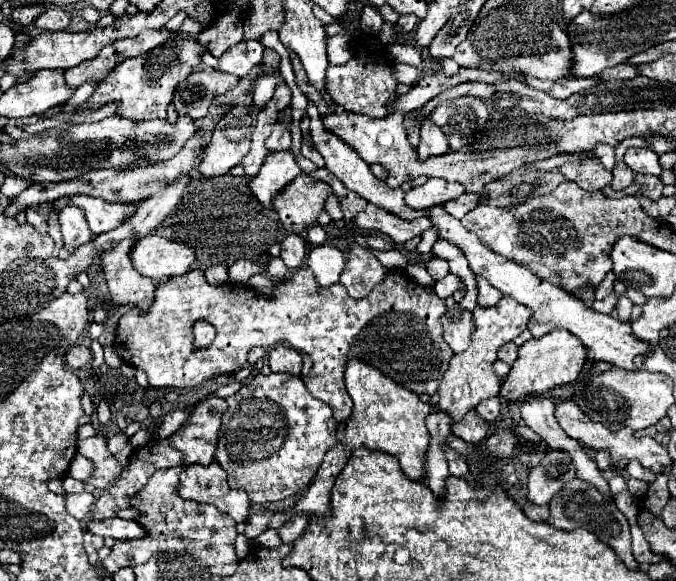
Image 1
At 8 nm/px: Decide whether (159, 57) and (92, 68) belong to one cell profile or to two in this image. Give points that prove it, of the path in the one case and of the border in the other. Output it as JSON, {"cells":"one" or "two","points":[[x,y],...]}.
{"cells":"two","points":[[96,86],[101,86],[105,77],[117,65],[120,65],[127,59],[152,51],[161,43],[170,40],[175,33]]}

